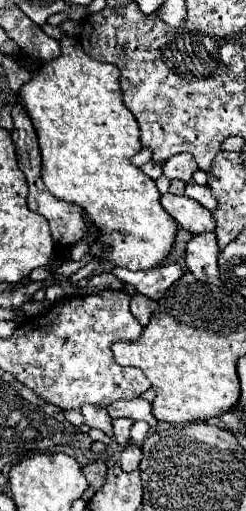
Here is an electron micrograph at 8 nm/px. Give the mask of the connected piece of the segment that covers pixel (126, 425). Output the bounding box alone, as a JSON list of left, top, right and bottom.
[114,418,132,446]

